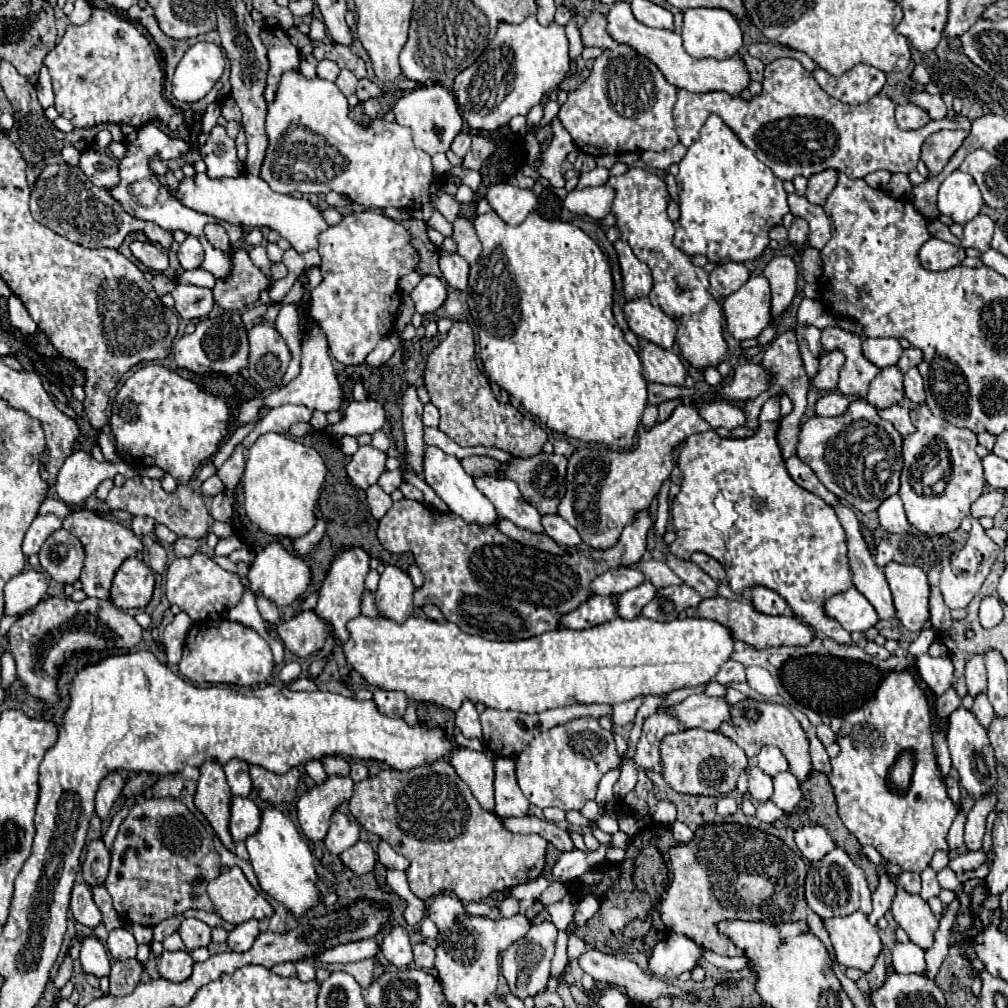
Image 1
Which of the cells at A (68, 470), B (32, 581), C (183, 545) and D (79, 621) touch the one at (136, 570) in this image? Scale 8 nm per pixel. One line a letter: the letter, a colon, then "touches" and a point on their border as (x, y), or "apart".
A: apart
B: apart
C: apart
D: touches (118, 606)

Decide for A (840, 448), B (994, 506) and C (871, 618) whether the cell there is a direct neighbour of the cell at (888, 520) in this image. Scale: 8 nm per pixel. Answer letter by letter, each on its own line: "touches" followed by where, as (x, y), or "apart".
A: touches (884, 500)
B: apart
C: apart

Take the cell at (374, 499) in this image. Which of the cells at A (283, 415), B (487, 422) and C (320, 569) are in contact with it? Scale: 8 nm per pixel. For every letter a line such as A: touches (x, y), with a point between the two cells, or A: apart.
A: apart
B: apart
C: touches (368, 507)

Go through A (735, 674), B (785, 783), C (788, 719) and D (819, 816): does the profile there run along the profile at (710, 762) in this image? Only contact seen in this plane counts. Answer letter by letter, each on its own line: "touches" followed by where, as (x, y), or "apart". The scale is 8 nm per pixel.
A: apart
B: apart
C: touches (735, 744)
D: apart

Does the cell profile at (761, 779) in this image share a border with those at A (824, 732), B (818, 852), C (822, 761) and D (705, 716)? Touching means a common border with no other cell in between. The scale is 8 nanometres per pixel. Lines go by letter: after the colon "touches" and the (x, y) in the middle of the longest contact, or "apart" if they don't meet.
A: apart
B: apart
C: apart
D: apart

